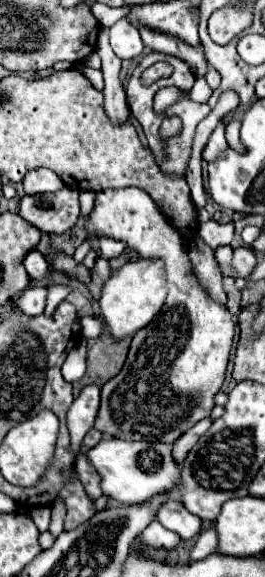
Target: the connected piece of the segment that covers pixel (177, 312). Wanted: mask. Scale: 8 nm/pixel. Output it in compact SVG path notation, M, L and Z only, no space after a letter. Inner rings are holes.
M127 186L119 190L115 188L97 190L95 206L87 214L85 230L97 238L109 236L113 240L125 242L129 248L137 250L141 258L161 258L165 262L167 286L169 286L167 302L157 314L157 320L153 320L149 328L143 328L141 332L137 332L137 336L133 336L131 350L129 350L123 370L101 388L101 408L95 420L95 428L99 432L105 432L121 440L145 440L153 444L155 442L173 444L191 426L207 418L211 408L215 406L213 398L225 380L225 368L229 362L231 342L235 334L235 324L231 320L231 314L225 306L209 298L209 294L203 290L203 286L199 284L189 264L187 246L181 240L181 234L177 234L177 230L173 230L173 226L163 218L155 200L145 190L135 188L135 186Z

